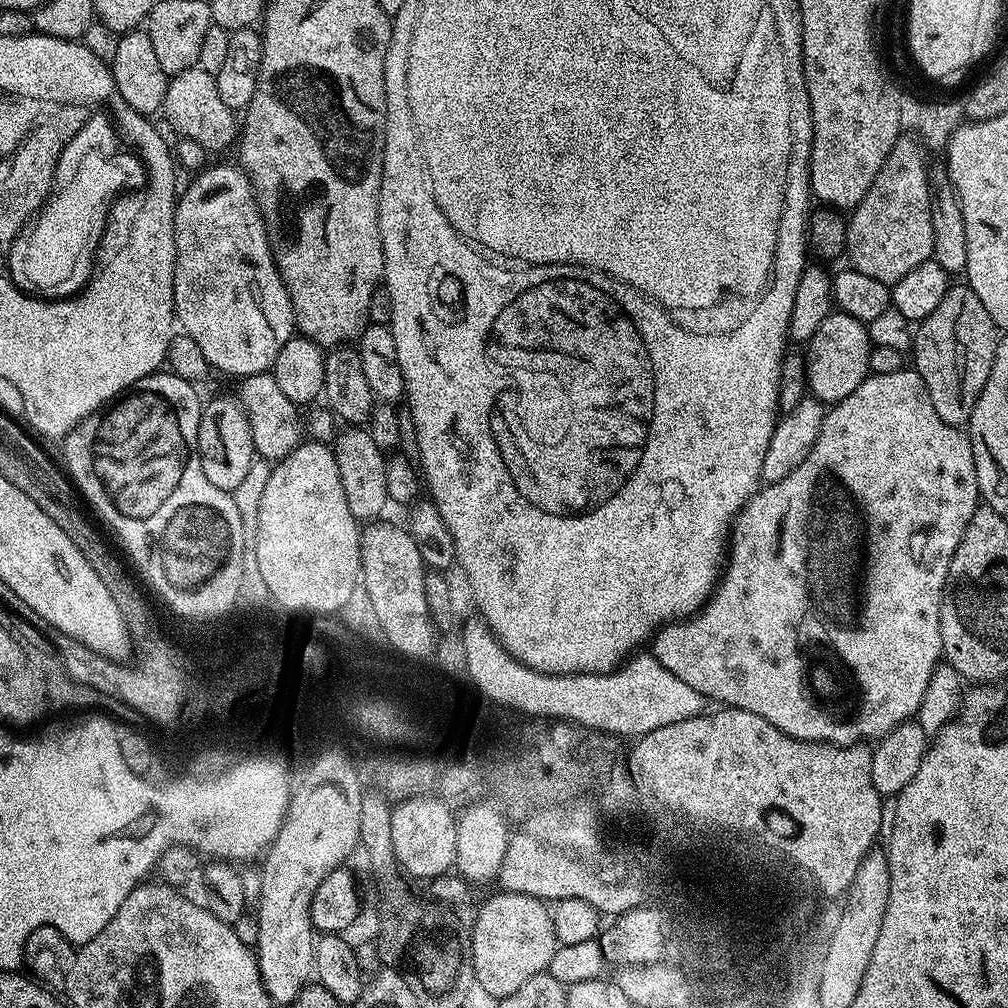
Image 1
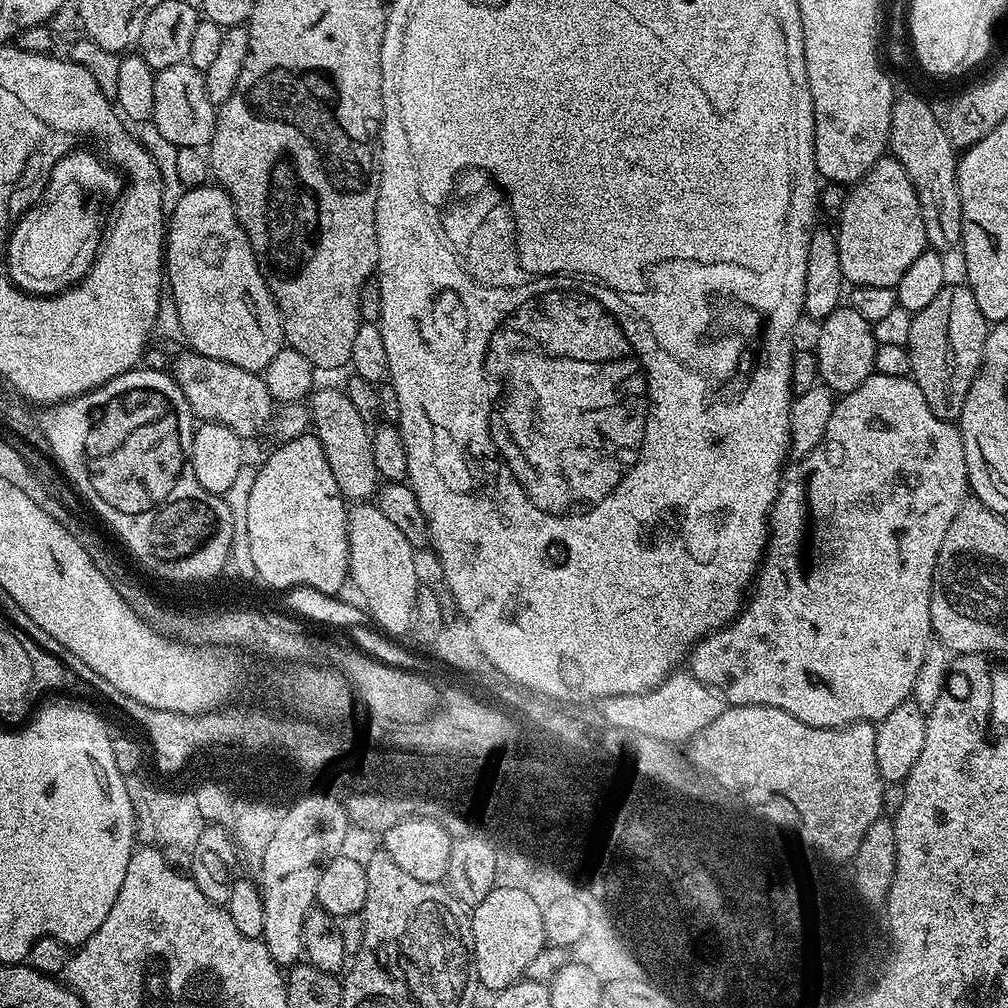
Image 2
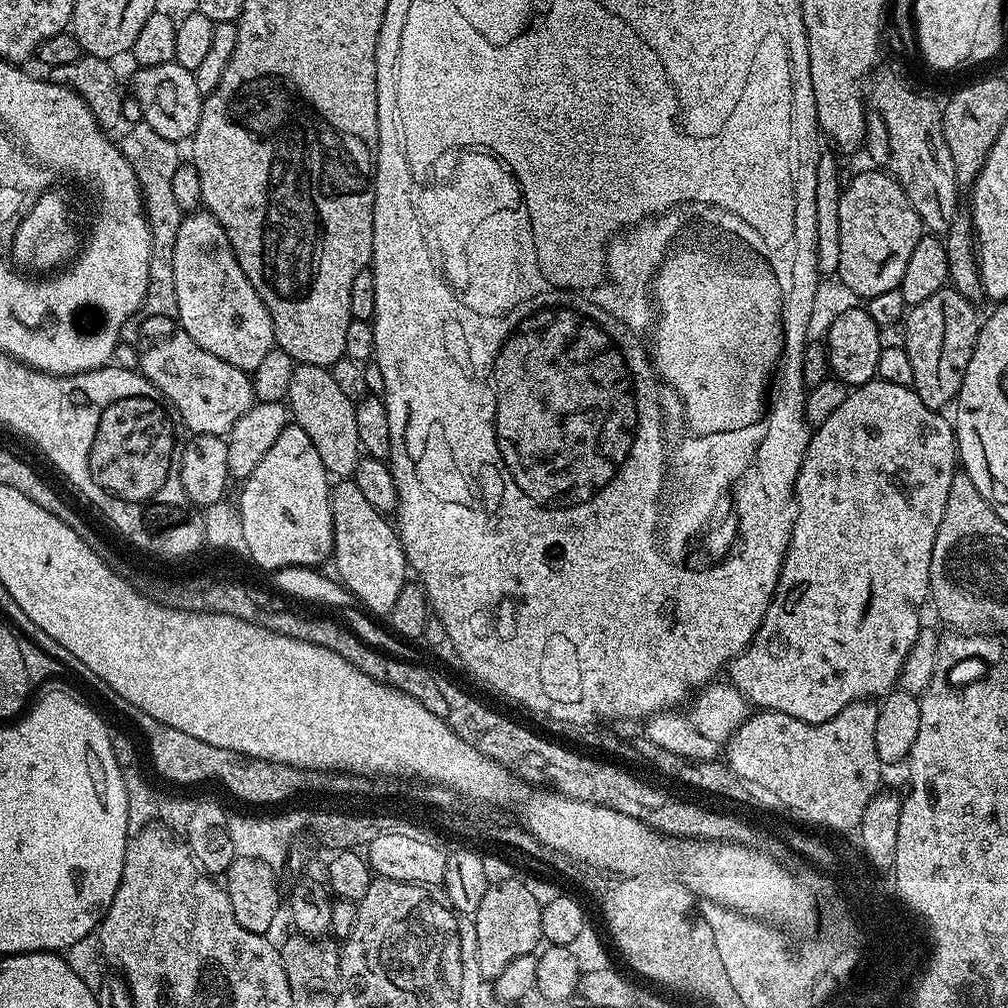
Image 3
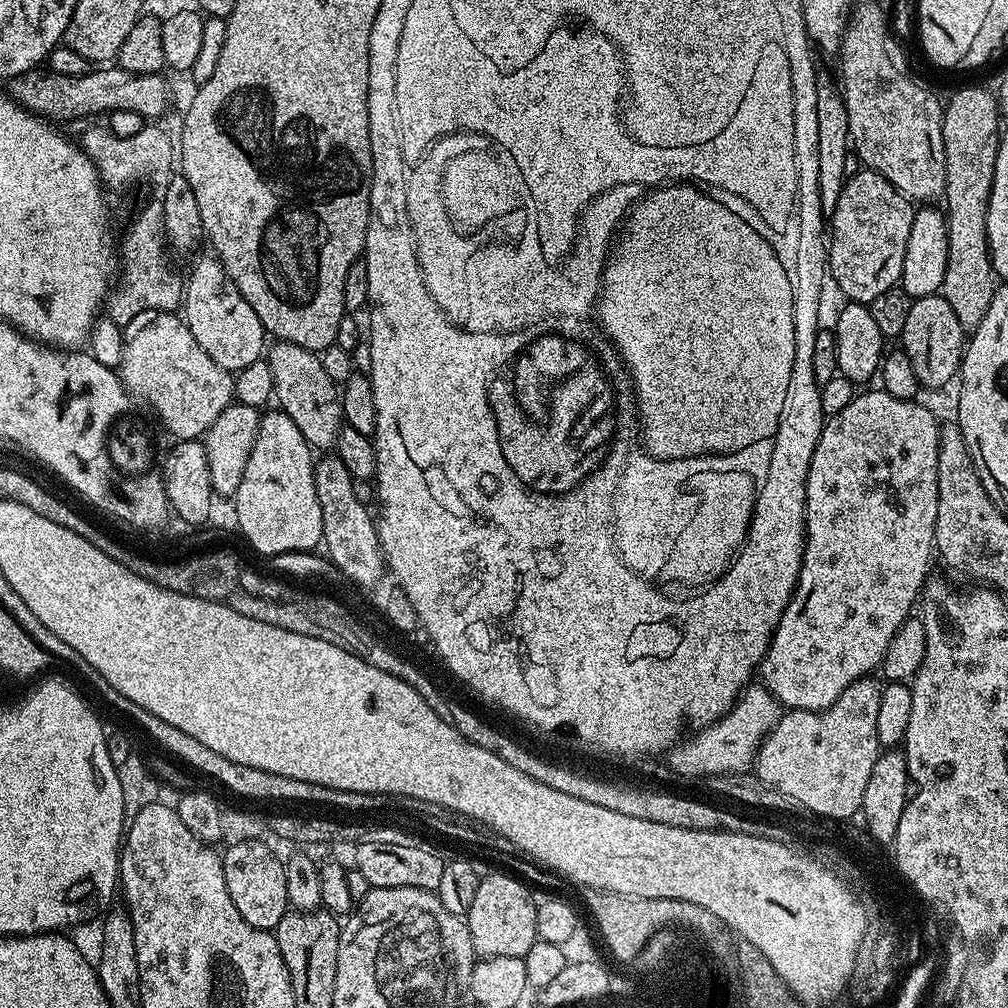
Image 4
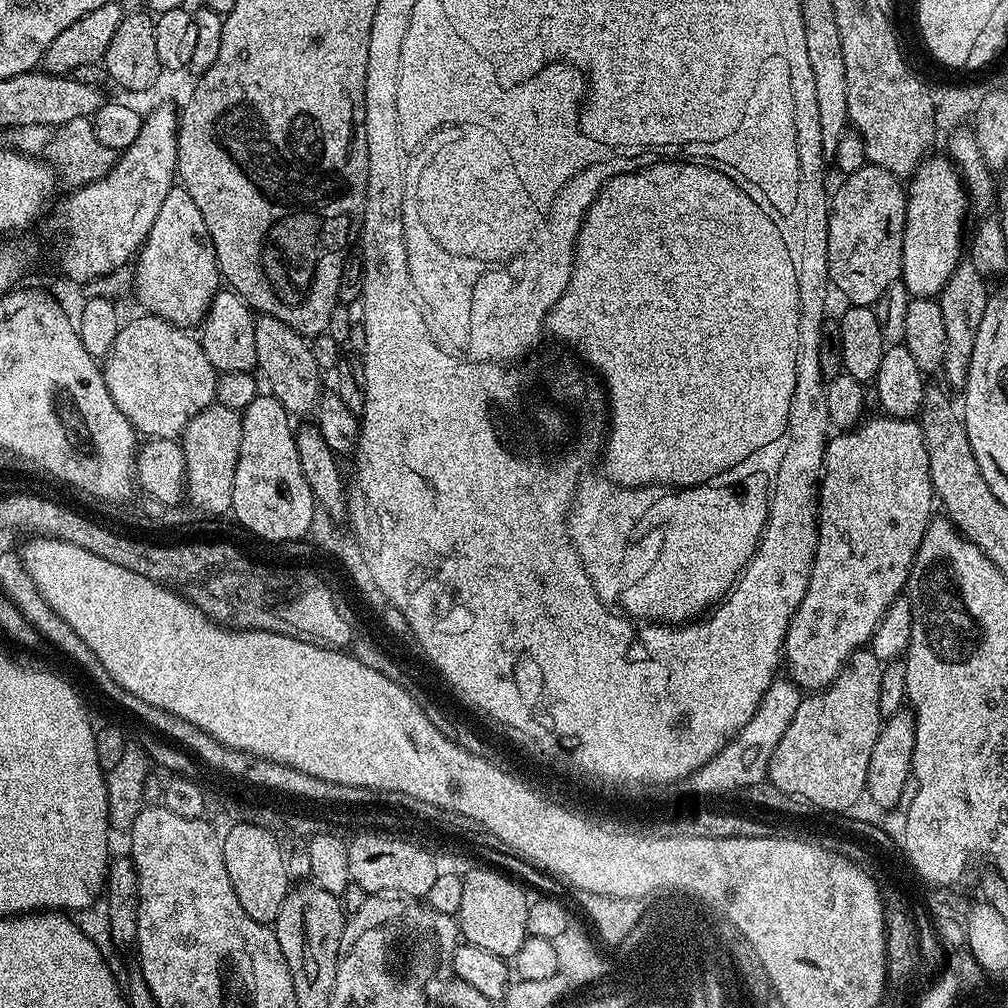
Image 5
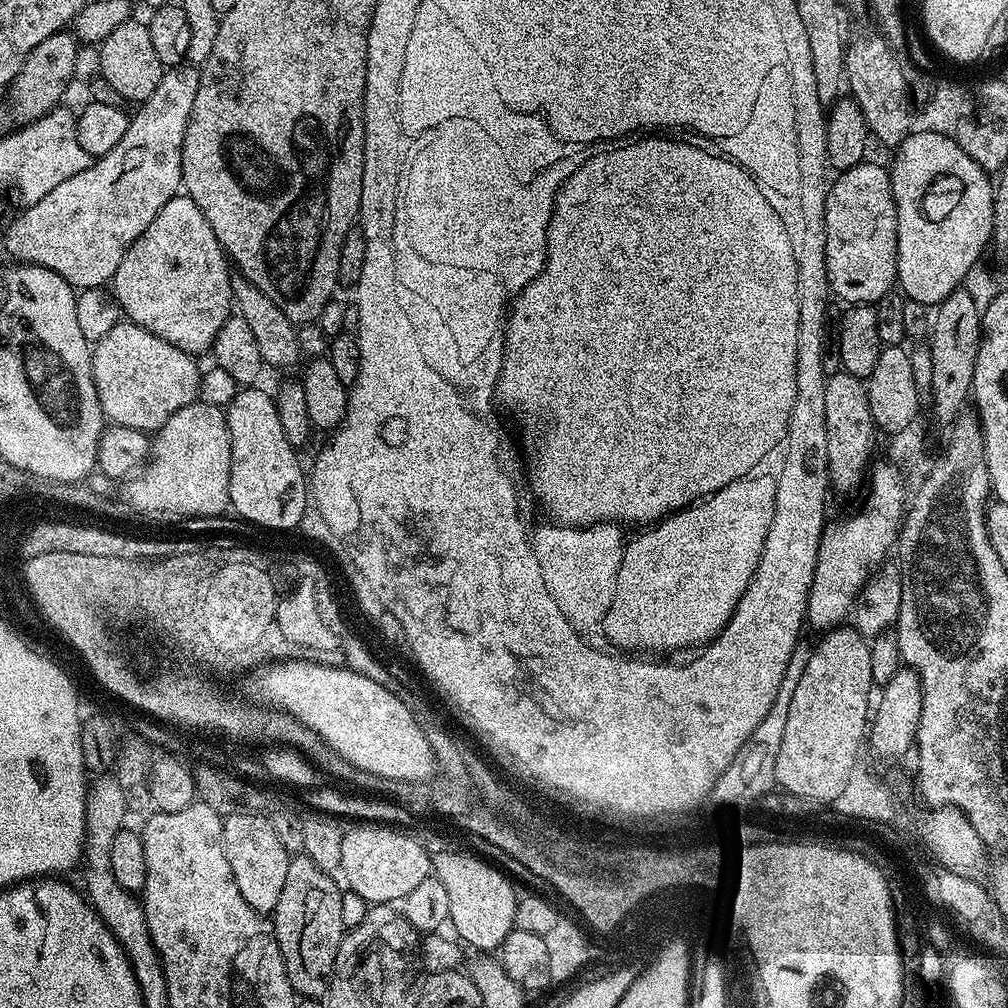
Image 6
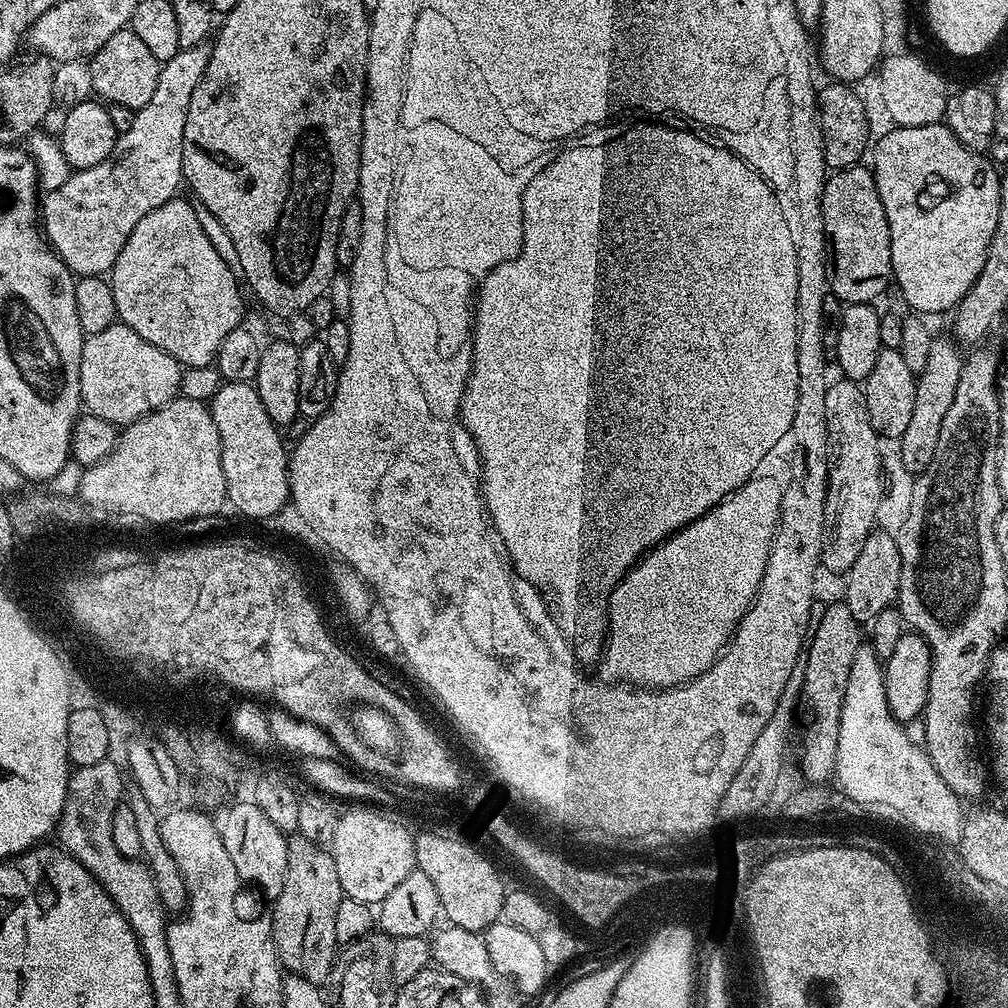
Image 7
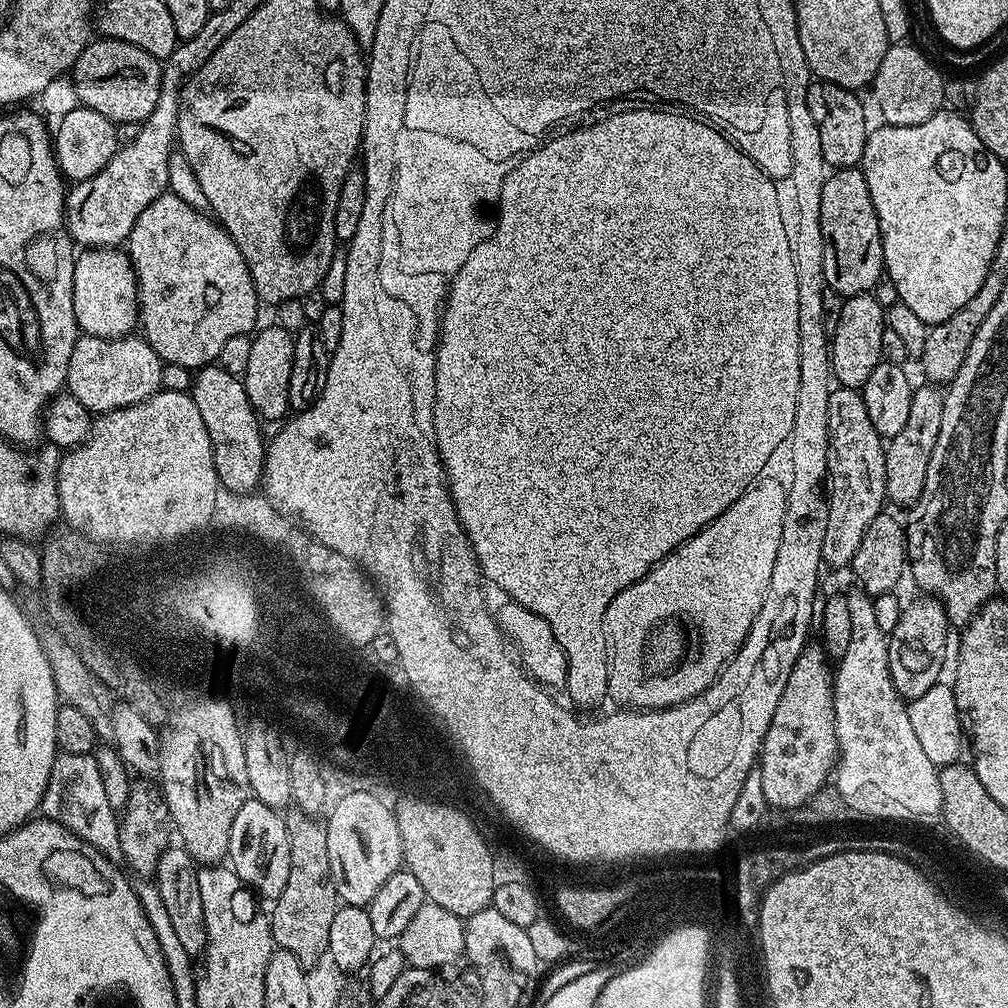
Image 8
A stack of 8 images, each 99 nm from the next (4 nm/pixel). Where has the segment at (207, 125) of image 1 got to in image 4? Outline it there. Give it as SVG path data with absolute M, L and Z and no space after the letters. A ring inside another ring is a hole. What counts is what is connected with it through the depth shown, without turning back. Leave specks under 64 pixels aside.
M100 66L85 76L63 76L47 70L33 70L16 77L10 84L10 95L27 112L35 112L52 122L80 120L99 112L111 114L118 110L134 110L134 114L151 118L168 108L168 84L163 75L130 74L119 66Z

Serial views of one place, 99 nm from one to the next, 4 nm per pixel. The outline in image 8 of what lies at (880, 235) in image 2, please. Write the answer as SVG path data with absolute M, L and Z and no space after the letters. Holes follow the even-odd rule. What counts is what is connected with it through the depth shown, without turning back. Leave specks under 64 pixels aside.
M859 167L835 169L825 179L820 203L820 225L822 226L822 266L825 285L845 298L871 293L881 276L885 275L884 255L878 214L874 210L874 202L870 202L870 186L866 186L866 178Z

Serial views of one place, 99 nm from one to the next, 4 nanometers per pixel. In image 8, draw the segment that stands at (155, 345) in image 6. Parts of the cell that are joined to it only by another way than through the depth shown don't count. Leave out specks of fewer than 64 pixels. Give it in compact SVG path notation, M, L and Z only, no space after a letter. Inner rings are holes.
M133 334L118 338L94 338L81 335L74 346L74 354L70 354L66 388L74 398L78 398L78 402L82 402L82 406L86 406L88 412L103 414L149 400L154 393L161 391L163 369L164 364L160 355L149 346L147 340L139 335Z

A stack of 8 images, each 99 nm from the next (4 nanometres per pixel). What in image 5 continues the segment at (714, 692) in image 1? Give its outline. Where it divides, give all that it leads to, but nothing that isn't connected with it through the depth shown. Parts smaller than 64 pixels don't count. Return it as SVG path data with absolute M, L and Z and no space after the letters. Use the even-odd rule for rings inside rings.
M869 415L855 428L833 435L824 450L824 470L820 477L820 494L818 497L816 557L811 565L812 577L810 578L810 586L784 635L784 651L782 653L782 660L786 668L788 664L787 679L793 680L801 690L819 690L828 687L828 683L844 668L846 661L871 641L874 630L878 626L878 622L882 622L888 607L892 605L897 596L905 591L908 583L908 571L914 562L914 554L922 542L922 534L926 534L928 521L933 519L934 516L934 512L932 512L934 489L930 478L930 458L926 454L926 442L919 423L912 418L900 420L897 416L875 415L872 417Z

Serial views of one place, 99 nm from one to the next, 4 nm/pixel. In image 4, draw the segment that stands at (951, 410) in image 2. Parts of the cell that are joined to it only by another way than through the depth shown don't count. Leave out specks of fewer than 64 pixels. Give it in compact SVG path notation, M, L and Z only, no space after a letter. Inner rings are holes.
M943 294L918 296L912 300L910 314L906 314L906 326L898 338L904 351L914 365L914 374L918 374L925 389L940 388L957 379L960 362L964 359L966 347L966 329L958 322L954 306L946 302Z

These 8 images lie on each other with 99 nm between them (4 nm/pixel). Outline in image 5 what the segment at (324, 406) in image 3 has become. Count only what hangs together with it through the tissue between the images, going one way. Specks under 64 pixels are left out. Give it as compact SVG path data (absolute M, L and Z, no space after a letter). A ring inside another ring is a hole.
M260 314L256 316L254 326L254 350L259 375L268 379L267 391L278 402L282 402L282 406L293 417L304 416L307 412L309 415L319 404L322 395L322 370L318 362L314 362L311 343L294 330L290 330L286 322L278 322L278 318Z

